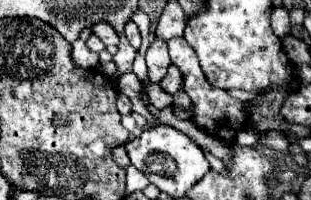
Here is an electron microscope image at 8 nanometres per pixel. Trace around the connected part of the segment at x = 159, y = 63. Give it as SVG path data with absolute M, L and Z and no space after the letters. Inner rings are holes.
M154 37L146 51L146 65L148 65L148 79L150 83L158 83L170 65L170 55L168 55L168 43Z

